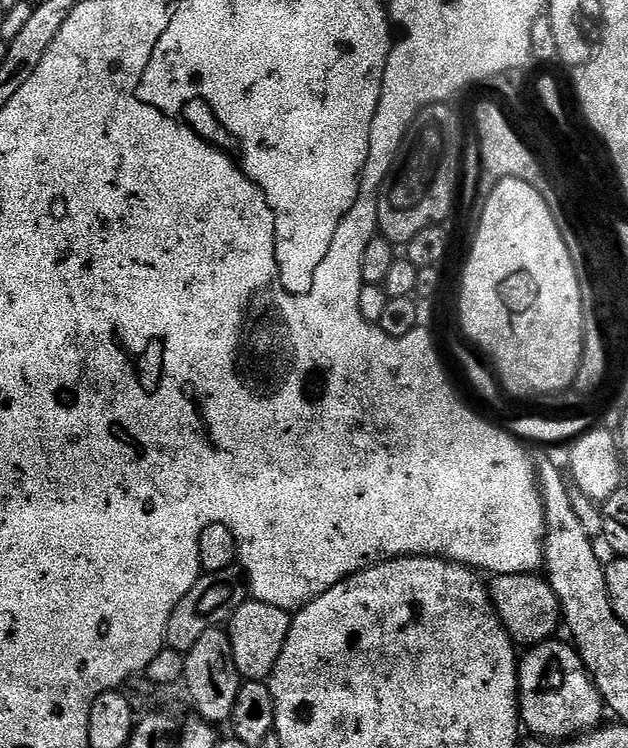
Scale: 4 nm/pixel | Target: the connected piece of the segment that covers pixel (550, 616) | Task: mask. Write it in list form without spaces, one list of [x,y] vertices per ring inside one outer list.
[[[536,574],[523,576],[497,576],[490,584],[490,603],[500,625],[508,632],[509,639],[517,646],[535,646],[551,641],[556,627],[561,627],[560,600],[547,579]]]

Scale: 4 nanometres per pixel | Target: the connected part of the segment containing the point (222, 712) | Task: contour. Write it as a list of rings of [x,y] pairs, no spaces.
[[[223,627],[211,628],[184,656],[183,687],[188,687],[188,696],[196,707],[195,715],[213,725],[227,725],[232,718],[234,702],[242,683],[240,671],[234,666],[232,637]]]

